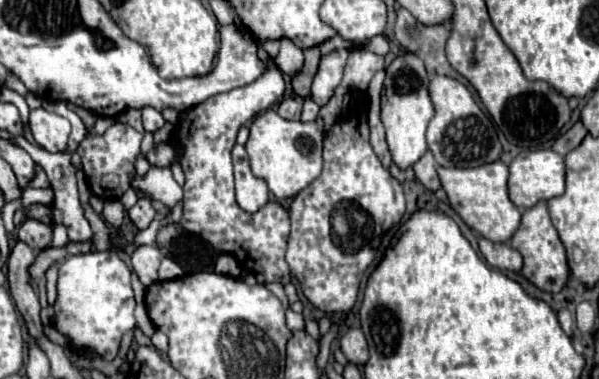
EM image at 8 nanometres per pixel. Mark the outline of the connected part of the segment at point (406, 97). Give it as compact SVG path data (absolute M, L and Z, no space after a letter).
M401 54L387 66L387 76L381 90L381 120L387 130L387 144L393 162L399 168L413 166L427 150L425 132L435 110L429 98L429 76L417 54Z

